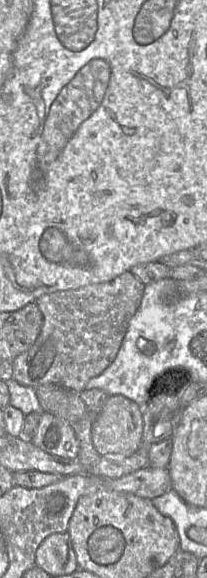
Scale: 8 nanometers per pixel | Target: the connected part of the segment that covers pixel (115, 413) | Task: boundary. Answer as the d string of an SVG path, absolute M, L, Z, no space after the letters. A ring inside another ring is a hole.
M122 395L109 396L101 411L94 416L92 442L101 456L134 454L143 445L142 434L143 408Z

